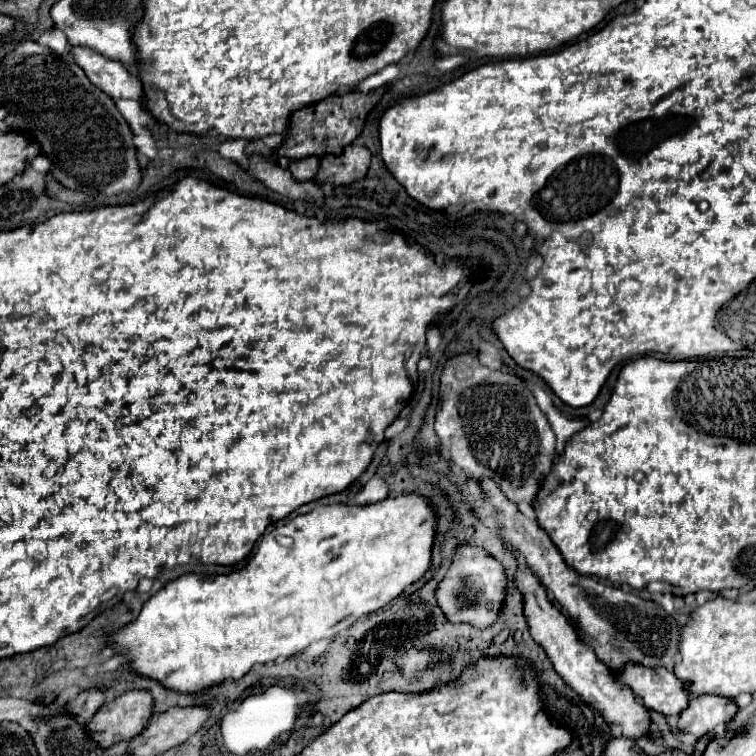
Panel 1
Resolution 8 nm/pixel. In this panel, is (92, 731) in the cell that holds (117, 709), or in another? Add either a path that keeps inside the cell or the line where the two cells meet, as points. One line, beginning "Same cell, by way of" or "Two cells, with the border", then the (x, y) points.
Same cell, by way of (105, 721)

